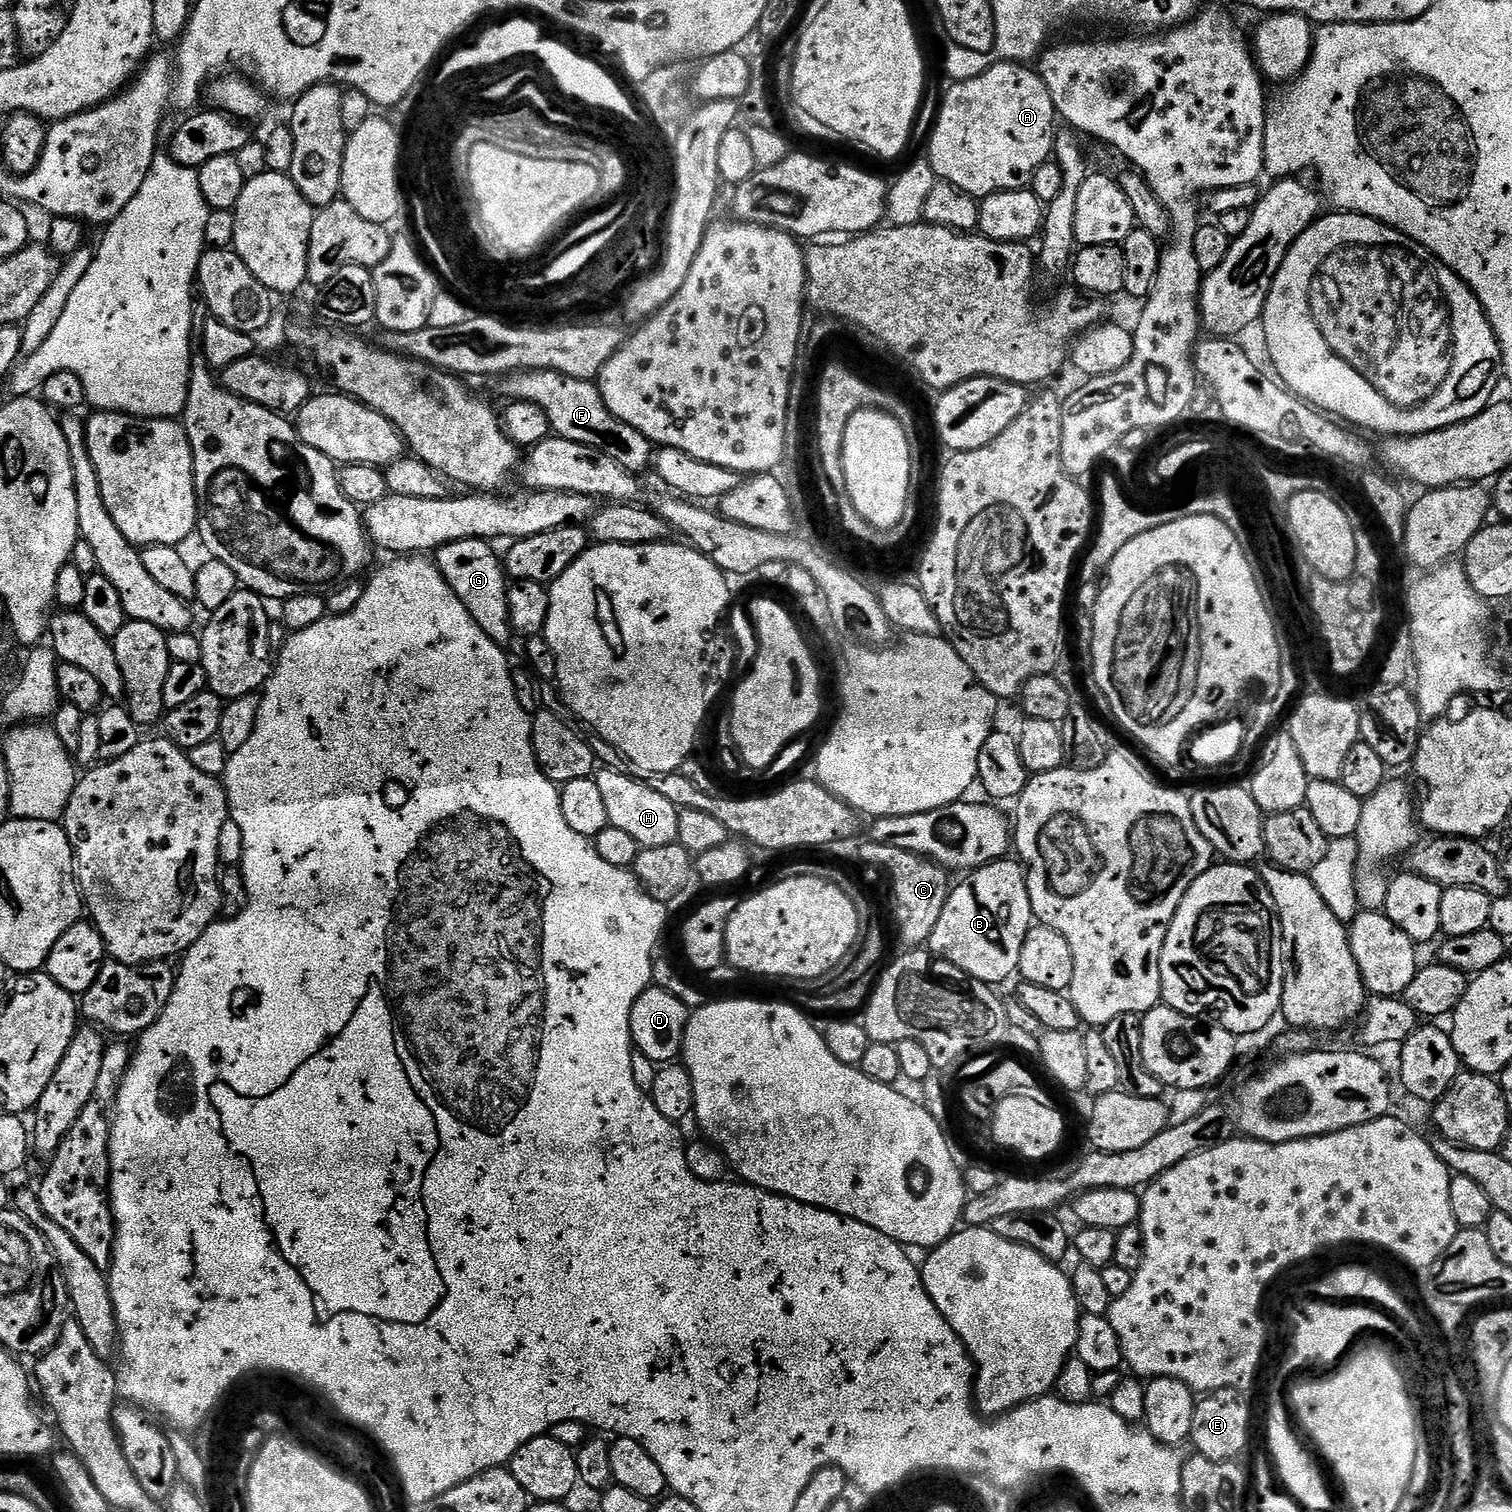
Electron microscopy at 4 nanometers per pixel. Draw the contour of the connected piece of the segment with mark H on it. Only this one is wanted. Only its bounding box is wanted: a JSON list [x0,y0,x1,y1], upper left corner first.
[594,768,680,849]

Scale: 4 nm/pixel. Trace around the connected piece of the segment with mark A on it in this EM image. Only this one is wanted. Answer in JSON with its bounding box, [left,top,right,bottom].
[926,62,1058,198]

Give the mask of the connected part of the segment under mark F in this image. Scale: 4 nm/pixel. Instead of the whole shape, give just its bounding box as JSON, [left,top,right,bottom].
[503,372,654,474]

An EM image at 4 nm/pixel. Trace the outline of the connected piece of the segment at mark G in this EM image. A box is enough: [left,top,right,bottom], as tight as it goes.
[434,540,514,646]

